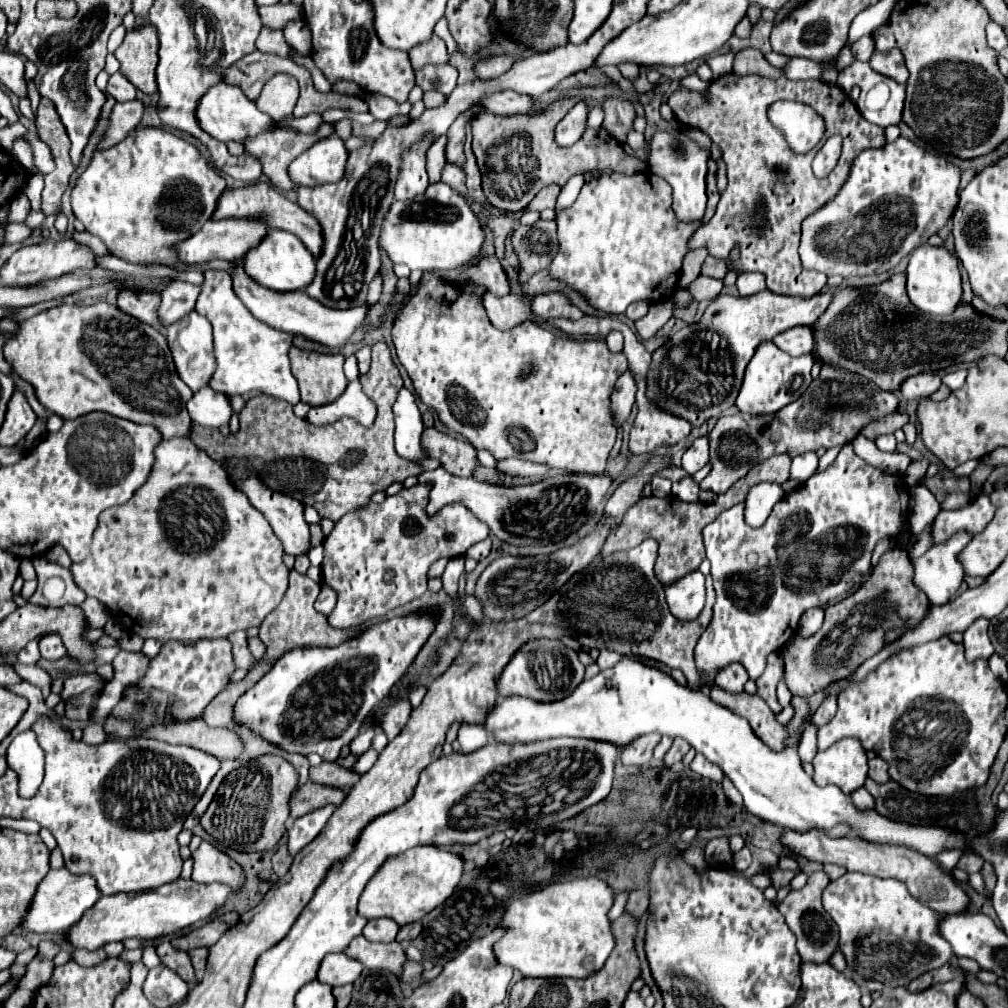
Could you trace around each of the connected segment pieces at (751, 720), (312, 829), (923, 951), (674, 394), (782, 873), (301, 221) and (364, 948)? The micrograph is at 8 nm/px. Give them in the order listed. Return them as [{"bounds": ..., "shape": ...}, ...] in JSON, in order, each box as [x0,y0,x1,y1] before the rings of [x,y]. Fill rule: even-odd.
[{"bounds":[710,692,786,752],"shape":[[[722,692],[722,696],[710,696],[712,700],[716,700],[722,706],[728,706],[728,710],[734,710],[734,714],[742,716],[748,720],[748,724],[752,726],[754,734],[772,750],[780,752],[784,750],[784,742],[786,742],[786,726],[778,724],[774,712],[766,706],[766,702],[762,702],[762,698],[758,698],[758,694],[730,694],[730,692]]]},{"bounds":[288,806,334,856],"shape":[[[324,806],[320,810],[314,810],[314,812],[294,820],[292,828],[288,830],[288,836],[290,836],[288,850],[292,856],[296,856],[306,844],[310,844],[320,834],[320,830],[324,828],[324,824],[332,816],[332,812],[334,812],[334,806]]]},{"bounds":[822,872,954,992],"shape":[[[846,872],[830,882],[822,906],[840,928],[840,950],[846,956],[846,976],[870,992],[908,986],[910,980],[954,962],[950,944],[938,934],[942,914],[922,906],[900,880],[882,880],[860,872]]]},{"bounds":[646,290,832,426],"shape":[[[770,290],[746,298],[718,296],[704,312],[704,338],[690,338],[690,344],[684,348],[680,346],[680,350],[670,350],[664,344],[664,348],[652,354],[646,396],[660,408],[666,408],[670,414],[688,420],[692,426],[700,426],[710,418],[716,418],[734,406],[746,364],[754,356],[756,348],[762,342],[772,340],[782,330],[810,326],[816,322],[832,302],[832,296],[832,290],[810,298],[780,296],[772,294]],[[666,354],[672,354],[672,358],[668,360]]]},{"bounds":[770,868,801,888],"shape":[[[798,868],[795,871],[790,870],[772,870],[770,872],[770,878],[772,878],[772,886],[774,888],[782,888],[782,886],[786,886],[792,878],[794,878],[799,872],[801,871],[800,868]]]},{"bounds":[212,182,322,258],"shape":[[[264,182],[244,186],[244,188],[236,188],[236,190],[228,188],[220,196],[218,208],[216,208],[212,218],[252,218],[252,216],[262,216],[262,214],[264,214],[268,226],[272,226],[276,230],[286,230],[286,232],[298,236],[304,242],[304,246],[314,254],[314,258],[318,258],[318,254],[322,254],[322,228],[318,226],[318,220],[314,216],[306,214],[296,202],[282,196],[280,190],[270,188]]]},{"bounds":[344,936,440,994],"shape":[[[358,936],[350,942],[350,946],[344,950],[350,958],[362,962],[366,968],[370,970],[390,970],[398,982],[400,982],[400,990],[402,994],[412,994],[424,980],[432,980],[438,976],[440,968],[432,968],[422,972],[422,978],[418,982],[404,982],[402,980],[402,968],[406,958],[406,950],[398,944],[398,942],[390,942],[390,944],[378,944],[378,942],[370,942],[364,936]]]}]

